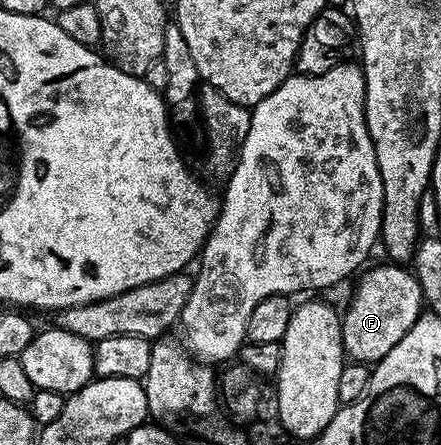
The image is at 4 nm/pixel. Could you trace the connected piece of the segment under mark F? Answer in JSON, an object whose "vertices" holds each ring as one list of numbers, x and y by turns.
{"vertices":[[371,265,361,271,350,307,341,315,342,349,355,362,376,364,386,358,388,352,404,340,404,332,408,332,424,313,424,299,417,278,405,265,386,265,390,266]]}

